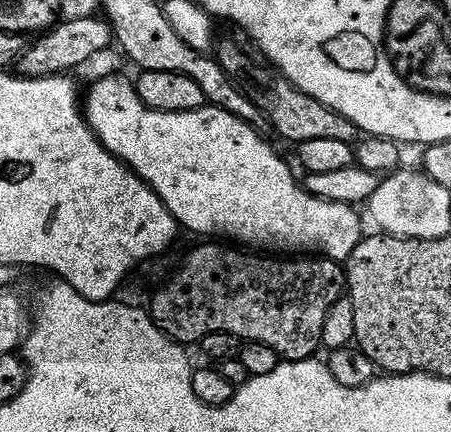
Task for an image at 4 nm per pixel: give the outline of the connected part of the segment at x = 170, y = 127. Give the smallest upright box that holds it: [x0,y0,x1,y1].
[82,75,362,261]

